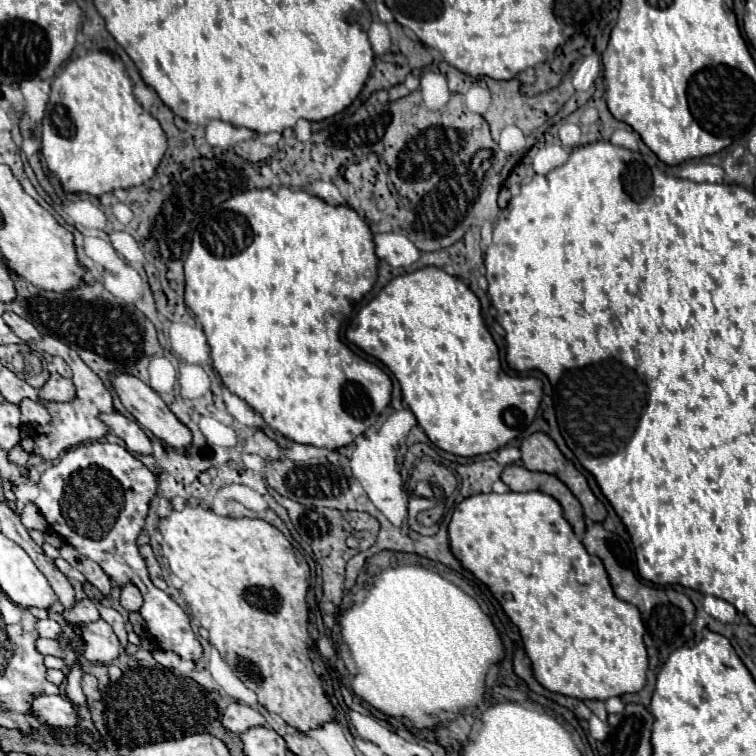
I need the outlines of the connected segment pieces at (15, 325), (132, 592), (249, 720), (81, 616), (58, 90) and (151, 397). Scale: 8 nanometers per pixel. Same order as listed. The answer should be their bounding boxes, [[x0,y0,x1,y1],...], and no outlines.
[[2,312,42,344],[120,584,142,612],[222,702,266,734],[64,598,100,624],[42,50,166,196],[114,372,192,454]]

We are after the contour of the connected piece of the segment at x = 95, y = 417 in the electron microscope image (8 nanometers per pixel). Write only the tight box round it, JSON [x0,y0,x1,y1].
[22,336,114,460]

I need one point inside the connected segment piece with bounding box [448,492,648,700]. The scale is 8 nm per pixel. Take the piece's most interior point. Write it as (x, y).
(583, 642)

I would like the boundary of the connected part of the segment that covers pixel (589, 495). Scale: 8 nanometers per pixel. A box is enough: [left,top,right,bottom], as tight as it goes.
[520,432,606,522]

